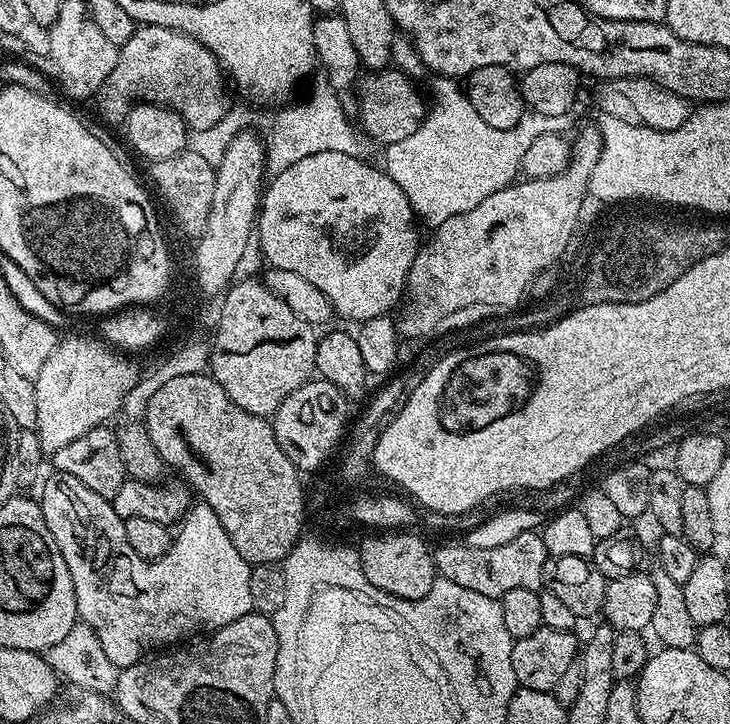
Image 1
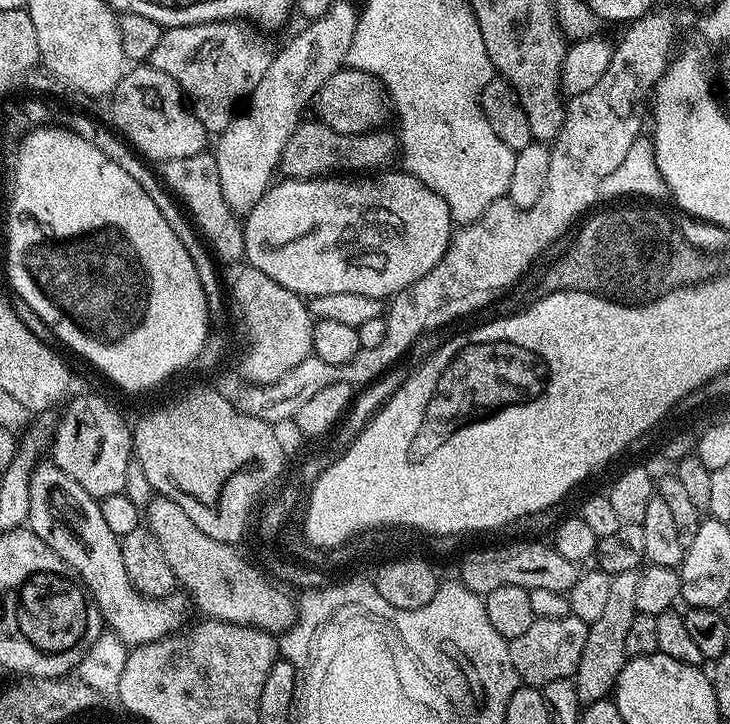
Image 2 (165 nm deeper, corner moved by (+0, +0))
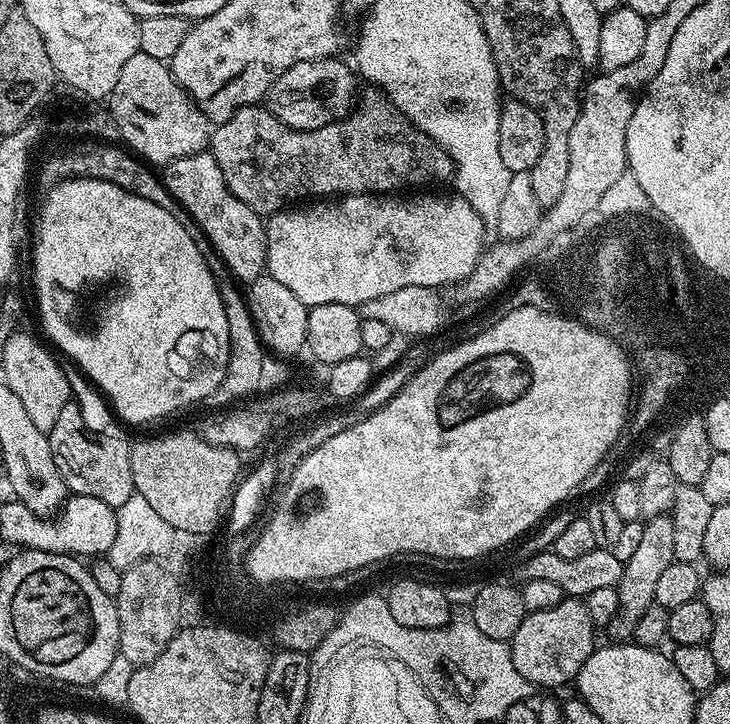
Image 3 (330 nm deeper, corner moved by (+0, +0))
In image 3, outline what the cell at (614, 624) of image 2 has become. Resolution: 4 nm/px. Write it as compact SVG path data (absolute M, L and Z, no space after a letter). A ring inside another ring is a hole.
M671 515L654 516L645 523L642 539L635 554L624 561L622 578L616 585L618 590L618 614L610 618L607 635L616 642L628 642L633 639L638 620L645 614L646 608L656 603L654 589L658 586L660 575L675 562L674 558L674 522Z

